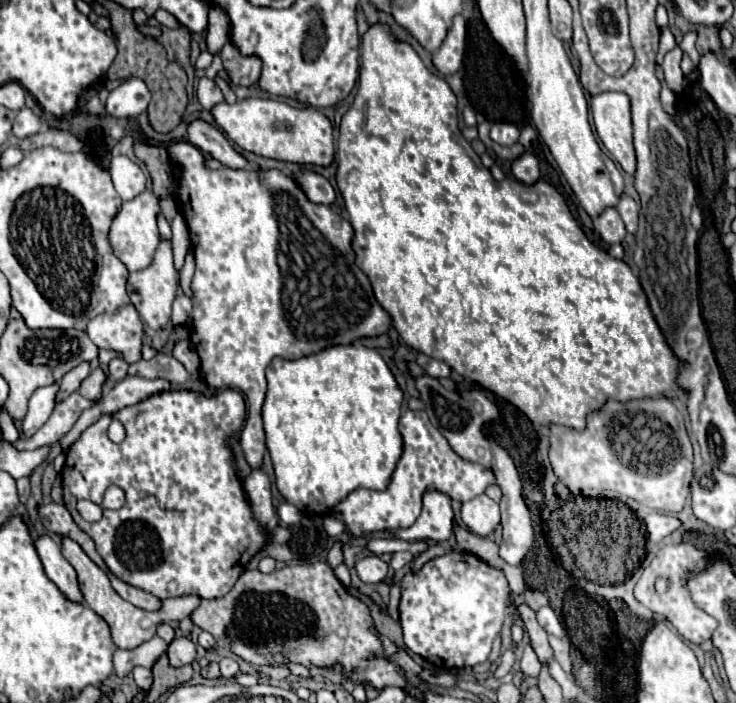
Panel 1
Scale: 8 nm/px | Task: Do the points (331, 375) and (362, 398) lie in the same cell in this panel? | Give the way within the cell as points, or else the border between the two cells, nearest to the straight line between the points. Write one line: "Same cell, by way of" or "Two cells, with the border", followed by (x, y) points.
Same cell, by way of (346, 387)

